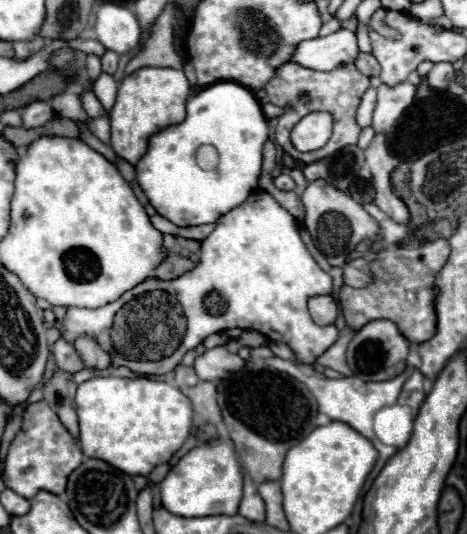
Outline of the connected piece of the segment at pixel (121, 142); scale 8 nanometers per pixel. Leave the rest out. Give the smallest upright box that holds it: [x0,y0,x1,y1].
[110,67,190,165]

